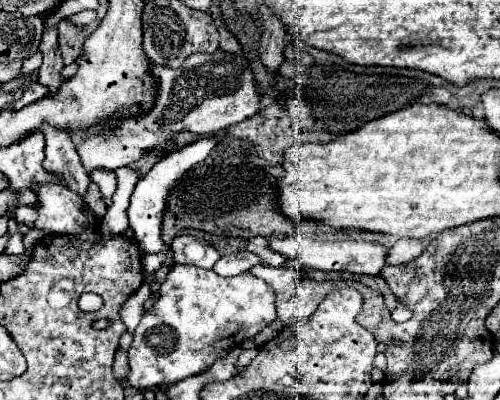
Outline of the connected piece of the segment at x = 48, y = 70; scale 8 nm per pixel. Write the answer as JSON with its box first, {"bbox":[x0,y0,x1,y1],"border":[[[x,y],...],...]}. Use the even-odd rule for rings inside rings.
{"bbox":[37,29,65,97],"border":[[[47,29],[43,33],[43,41],[41,41],[39,49],[43,51],[43,65],[39,67],[37,81],[41,85],[47,85],[49,95],[53,97],[59,91],[61,83],[65,81],[61,75],[63,61],[61,61],[61,51],[57,47],[57,29]]]}

